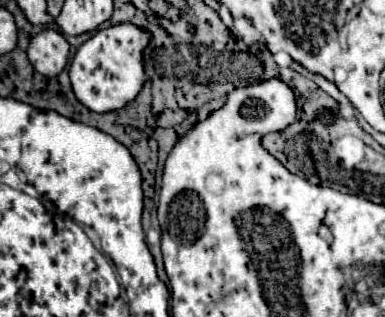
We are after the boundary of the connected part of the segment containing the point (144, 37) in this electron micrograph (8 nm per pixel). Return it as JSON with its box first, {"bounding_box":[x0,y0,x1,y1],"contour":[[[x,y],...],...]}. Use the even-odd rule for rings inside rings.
{"bounding_box":[69,24,149,112],"contour":[[[117,24],[99,30],[77,50],[71,66],[69,78],[77,100],[91,112],[113,112],[131,102],[145,80],[141,52],[149,42],[149,32],[133,24]]]}

